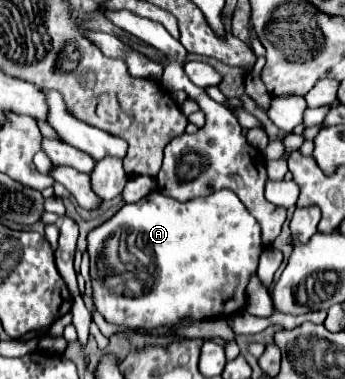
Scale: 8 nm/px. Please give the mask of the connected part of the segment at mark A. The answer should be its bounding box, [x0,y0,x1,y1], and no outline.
[87,191,263,331]

